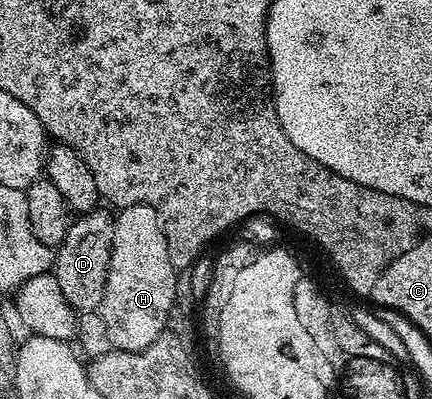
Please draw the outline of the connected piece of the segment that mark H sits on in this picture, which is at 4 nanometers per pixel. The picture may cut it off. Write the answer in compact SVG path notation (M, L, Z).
M143 203L123 207L117 214L113 216L114 236L112 237L111 259L107 267L106 287L103 289L100 313L104 317L104 325L108 325L108 337L112 337L117 350L139 351L167 330L166 321L172 315L166 310L169 264L166 259L165 244L162 243L166 230L162 227L158 214Z

